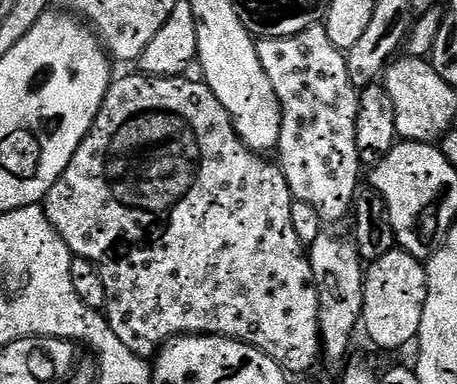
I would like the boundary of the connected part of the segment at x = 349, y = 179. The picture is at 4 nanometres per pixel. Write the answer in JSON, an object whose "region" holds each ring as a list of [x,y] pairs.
{"region":[[[317,24],[285,38],[261,38],[256,43],[258,60],[274,84],[274,92],[280,101],[282,128],[278,147],[278,165],[290,184],[290,192],[295,201],[310,204],[318,212],[321,223],[340,222],[353,213],[360,182],[360,153],[356,143],[356,121],[360,111],[358,88],[350,80],[348,60],[345,51],[330,44],[323,24]]]}

